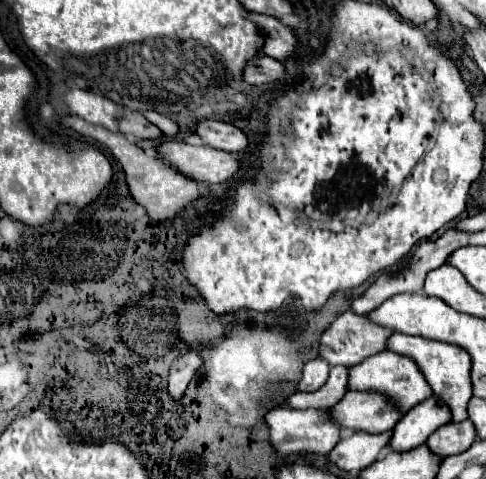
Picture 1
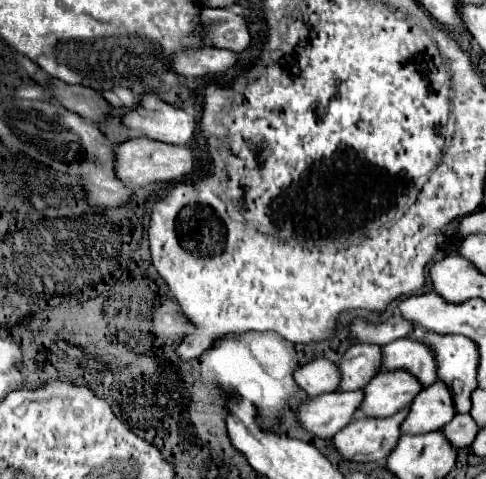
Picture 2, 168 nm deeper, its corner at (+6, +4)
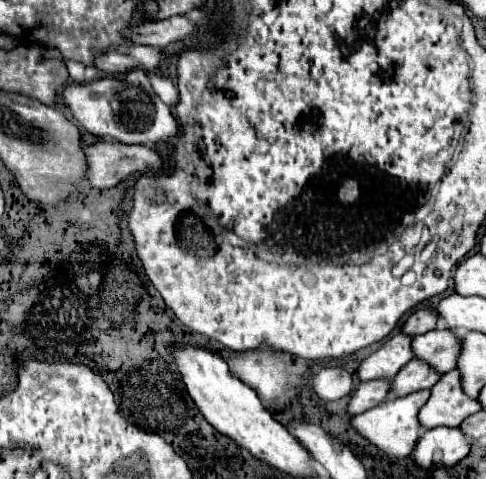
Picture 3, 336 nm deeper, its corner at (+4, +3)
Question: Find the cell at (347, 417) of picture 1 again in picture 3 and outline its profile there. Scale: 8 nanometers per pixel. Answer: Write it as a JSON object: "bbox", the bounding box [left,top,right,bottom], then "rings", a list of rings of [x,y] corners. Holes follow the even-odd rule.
{"bbox":[390,359,440,397],"rings":[[[412,359],[390,381],[390,395],[404,397],[404,395],[410,395],[414,391],[430,389],[430,387],[434,387],[434,383],[438,379],[440,379],[440,375],[434,369],[430,369],[424,361]]]}

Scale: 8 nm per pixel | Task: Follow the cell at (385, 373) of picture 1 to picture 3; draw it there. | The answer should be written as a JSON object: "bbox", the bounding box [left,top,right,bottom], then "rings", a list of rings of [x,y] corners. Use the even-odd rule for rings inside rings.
{"bbox":[412,329,460,375],"rings":[[[434,329],[412,339],[414,357],[428,363],[440,375],[456,367],[456,357],[460,351],[460,337],[450,329]]]}

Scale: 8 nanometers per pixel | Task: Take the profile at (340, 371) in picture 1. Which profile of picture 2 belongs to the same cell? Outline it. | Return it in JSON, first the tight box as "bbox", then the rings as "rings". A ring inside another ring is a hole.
{"bbox":[340,344,382,390],"rings":[[[354,344],[344,356],[340,366],[342,382],[340,390],[364,388],[382,368],[382,346],[376,344]]]}

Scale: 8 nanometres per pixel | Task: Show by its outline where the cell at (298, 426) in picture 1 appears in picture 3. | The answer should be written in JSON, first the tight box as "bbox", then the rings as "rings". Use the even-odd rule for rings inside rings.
{"bbox":[346,379,390,417],"rings":[[[374,379],[374,381],[360,383],[358,389],[354,389],[350,393],[350,401],[346,405],[348,415],[354,417],[358,413],[364,413],[364,411],[380,405],[386,399],[388,391],[390,391],[390,381],[386,381],[386,379]]]}

